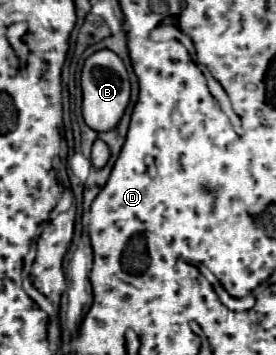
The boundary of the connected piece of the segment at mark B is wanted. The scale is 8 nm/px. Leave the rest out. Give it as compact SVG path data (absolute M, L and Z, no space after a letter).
M100 49L100 51L92 53L84 61L80 85L82 85L82 95L84 95L82 115L84 115L86 125L98 133L114 129L130 101L130 81L128 81L128 71L126 71L122 59L110 49Z

